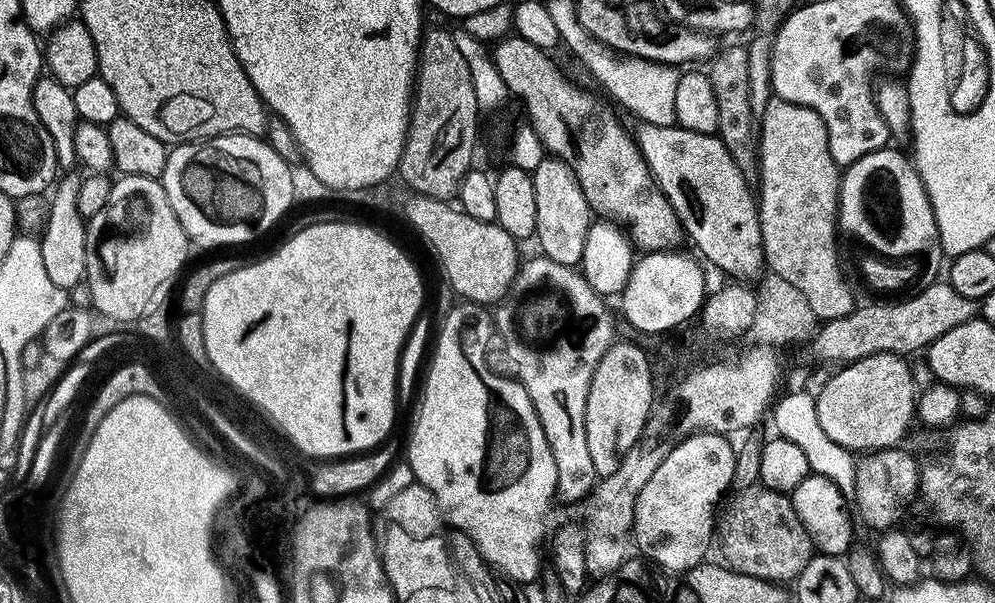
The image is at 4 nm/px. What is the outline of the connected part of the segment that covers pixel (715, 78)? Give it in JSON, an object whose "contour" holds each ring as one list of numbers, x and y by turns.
{"contour":[[743,43,721,47,710,61,707,69,710,86,714,86,714,98,718,102,718,126,716,132,737,163,738,169,749,181,755,181,760,171,758,155,758,119,750,110,748,49]]}

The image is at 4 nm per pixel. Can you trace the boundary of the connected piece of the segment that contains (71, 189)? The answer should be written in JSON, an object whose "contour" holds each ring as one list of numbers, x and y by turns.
{"contour":[[68,174,55,185,47,205,47,220,39,233,42,266,46,266,46,274,54,286,71,290,74,286,85,283,86,274,86,218,78,214,78,190,81,182,79,175]]}

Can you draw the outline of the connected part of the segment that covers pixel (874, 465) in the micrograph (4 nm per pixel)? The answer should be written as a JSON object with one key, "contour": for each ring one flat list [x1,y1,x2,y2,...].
{"contour":[[903,447,878,449,876,451,865,451,856,460,856,494,854,504,860,507,860,516,872,528,879,530,892,530,908,516,908,511,912,508,912,503,918,500,920,491,920,466,915,455,903,452]]}

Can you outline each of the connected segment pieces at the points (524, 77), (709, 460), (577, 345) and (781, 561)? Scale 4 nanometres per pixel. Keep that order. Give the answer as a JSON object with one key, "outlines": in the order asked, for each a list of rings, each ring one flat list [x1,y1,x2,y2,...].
{"outlines":[[[508,34,504,36,503,39,495,41,494,47,491,49,490,53,494,66,498,68,498,73,501,74,502,81,504,81,508,87,509,93,511,93,513,97,515,97,515,95,520,96,521,102,524,103,524,108,528,111,528,118,526,118,527,123,531,125,533,131,536,132,537,138,539,138,545,153,547,153,549,157,566,162,566,166,574,174,578,186,582,186,582,194,586,194,586,202,588,203,589,208,592,209,593,213,595,213,601,221,611,222,623,229,628,239,632,241,633,245,635,245,641,253,670,252,679,249,681,247,679,244,682,242,685,243,686,240,682,222,679,221,678,215,675,214,674,207,672,207,670,202,667,201,666,195,663,194,662,190,656,184,655,178,651,174,651,170,648,169,647,162,643,160,643,156,633,140,633,133,629,131,628,128,626,130,622,125,620,125,619,118,616,117,615,114,612,113,594,93,587,92,584,88,579,88,579,86,572,80,567,80,567,78,560,73,559,66,548,57,551,55,549,55,545,49,534,46,531,42,526,42,526,38,522,38,515,34]],[[696,432,688,436,654,470,646,493,646,508,652,511,652,524,664,539,664,548,656,548,651,559,657,565,679,574,705,563,712,535,717,535,716,507,732,488,737,449,727,435,718,432]],[[535,254,521,263,519,270,510,289,510,295,501,300,494,308,494,323,498,333,498,341,504,347,504,364,507,375,526,390,526,394,530,398,530,402,534,406,534,410,538,414,538,422,542,426,542,430,546,434,546,442,550,446,550,454,554,454,554,466,556,467,556,491,559,499,562,501,569,500,570,503,576,504,579,500,584,500,593,495,594,489,598,483,598,477,594,470,594,462,590,458,590,450,586,443,586,394,590,390,590,382,594,370,598,366,598,362,602,362,602,356,606,354,606,350,617,339,616,324,612,321,612,312,607,308,605,297,597,294,594,286,590,286,590,282,586,282,583,271,577,270,571,264,563,264,562,262,554,262,548,256,543,254]],[[757,486,747,488,735,498,736,502,728,512,728,521,722,524,724,548,732,559,729,560,731,567,759,580,795,581,814,555,814,545,802,518,792,505,791,495]]]}

